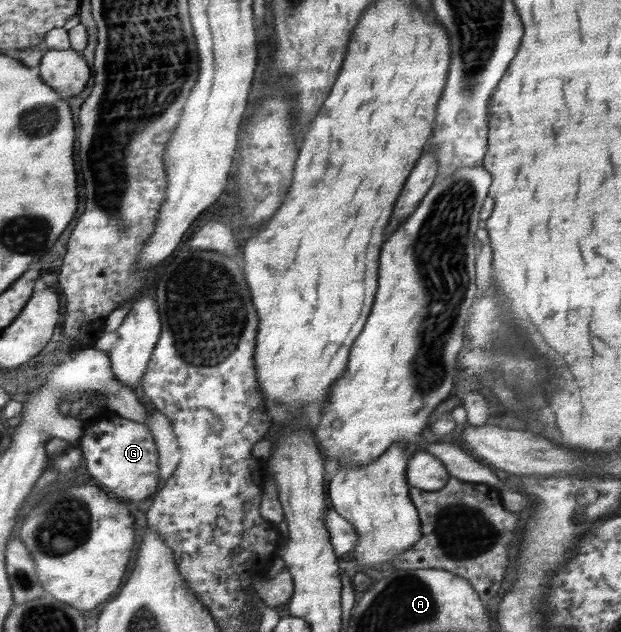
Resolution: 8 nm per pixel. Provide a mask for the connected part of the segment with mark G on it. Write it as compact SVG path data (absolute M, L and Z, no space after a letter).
M116 414L108 420L94 419L80 426L82 437L77 445L84 451L86 470L98 481L98 487L112 492L116 498L138 504L158 492L158 451L154 437L145 424Z

